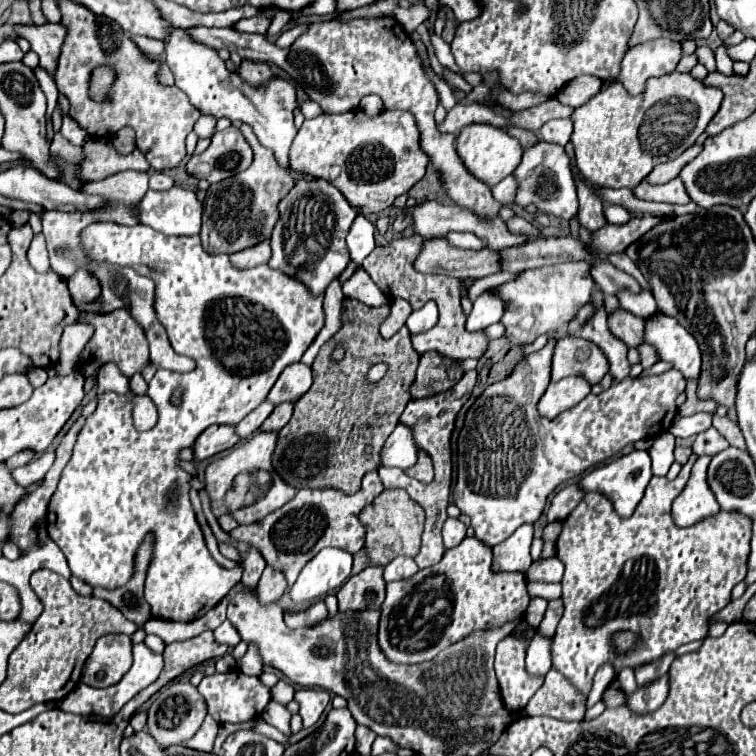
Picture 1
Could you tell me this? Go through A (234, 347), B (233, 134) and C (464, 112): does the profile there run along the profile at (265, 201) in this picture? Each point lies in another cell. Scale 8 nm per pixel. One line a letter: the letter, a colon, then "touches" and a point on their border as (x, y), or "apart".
A: touches (207, 251)
B: touches (244, 169)
C: apart

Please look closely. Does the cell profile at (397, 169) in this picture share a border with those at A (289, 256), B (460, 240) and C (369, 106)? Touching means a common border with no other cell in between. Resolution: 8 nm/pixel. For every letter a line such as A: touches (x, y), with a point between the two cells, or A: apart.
A: touches (341, 193)
B: apart
C: touches (367, 115)

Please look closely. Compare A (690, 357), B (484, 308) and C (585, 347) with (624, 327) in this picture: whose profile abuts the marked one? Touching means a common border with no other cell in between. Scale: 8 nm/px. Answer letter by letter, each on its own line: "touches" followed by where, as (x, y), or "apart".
A: touches (642, 330)
B: apart
C: apart

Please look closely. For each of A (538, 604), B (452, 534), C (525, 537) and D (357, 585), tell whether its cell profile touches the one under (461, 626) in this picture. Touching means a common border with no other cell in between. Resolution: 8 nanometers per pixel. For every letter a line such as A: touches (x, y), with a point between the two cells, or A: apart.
A: touches (527, 607)
B: touches (457, 544)
C: touches (502, 570)
D: touches (384, 595)

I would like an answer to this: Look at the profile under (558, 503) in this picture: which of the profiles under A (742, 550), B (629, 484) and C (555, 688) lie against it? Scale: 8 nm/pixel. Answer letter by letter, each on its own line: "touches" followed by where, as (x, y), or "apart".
A: touches (574, 507)
B: touches (580, 489)
C: apart

